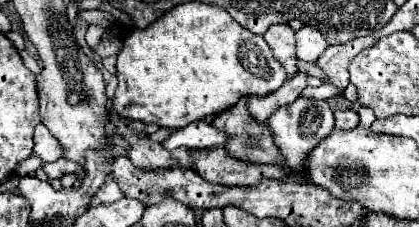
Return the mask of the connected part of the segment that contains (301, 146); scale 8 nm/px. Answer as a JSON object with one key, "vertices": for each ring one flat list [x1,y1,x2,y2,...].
{"vertices":[[300,96,296,98,296,102,276,108,276,112,268,118,268,126,276,134,276,146,286,156,286,166,290,174,300,176,300,182,308,182,304,176,304,160,308,152,334,130,334,116,332,116,330,104,326,100,314,100,314,98]]}

